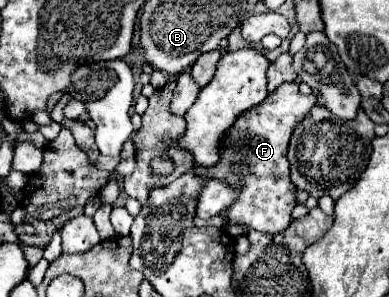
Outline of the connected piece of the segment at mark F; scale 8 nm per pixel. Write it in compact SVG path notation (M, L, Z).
M296 82L280 84L272 94L268 94L268 98L260 106L254 106L252 110L246 110L240 118L236 118L236 122L232 124L232 128L224 134L224 138L220 142L218 166L210 166L208 170L204 170L200 166L194 168L194 174L200 174L202 178L224 180L224 182L228 182L228 186L238 190L238 200L232 204L232 208L228 208L226 212L224 210L220 212L220 216L228 224L244 226L248 230L258 230L264 234L280 234L280 232L284 232L284 228L290 226L290 222L292 222L290 214L298 202L296 202L296 186L290 182L290 166L286 160L286 150L288 150L288 142L290 142L294 128L304 120L304 116L312 110L314 104L316 104L316 96L300 94Z

